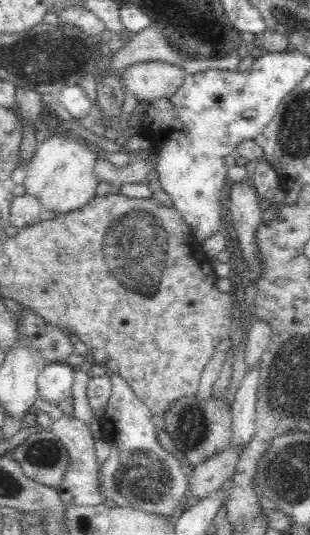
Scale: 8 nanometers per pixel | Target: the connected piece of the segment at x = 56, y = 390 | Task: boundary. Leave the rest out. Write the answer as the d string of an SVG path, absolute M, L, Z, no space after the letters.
M67 362L47 363L37 377L38 394L50 403L59 403L72 393L73 366Z

